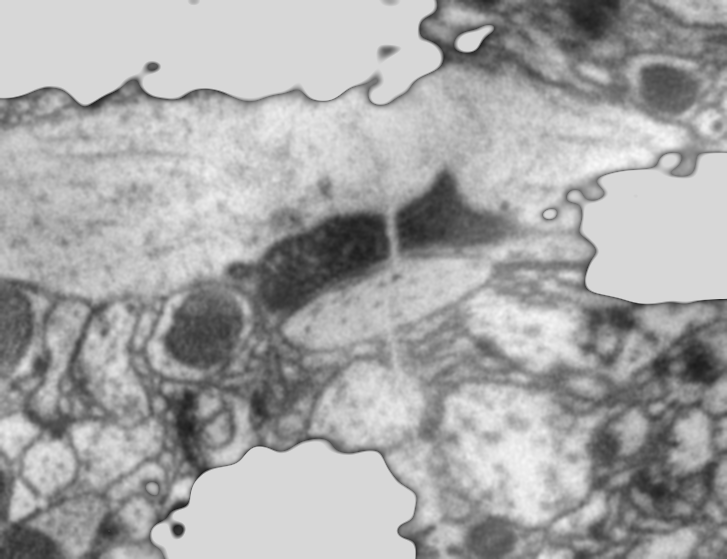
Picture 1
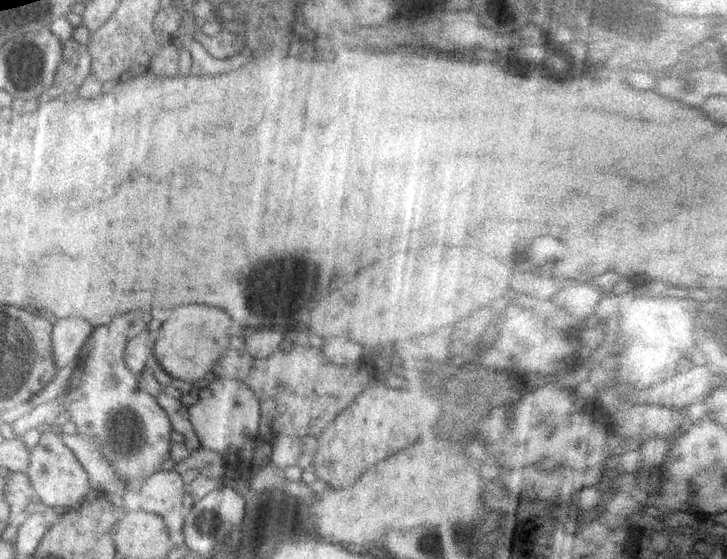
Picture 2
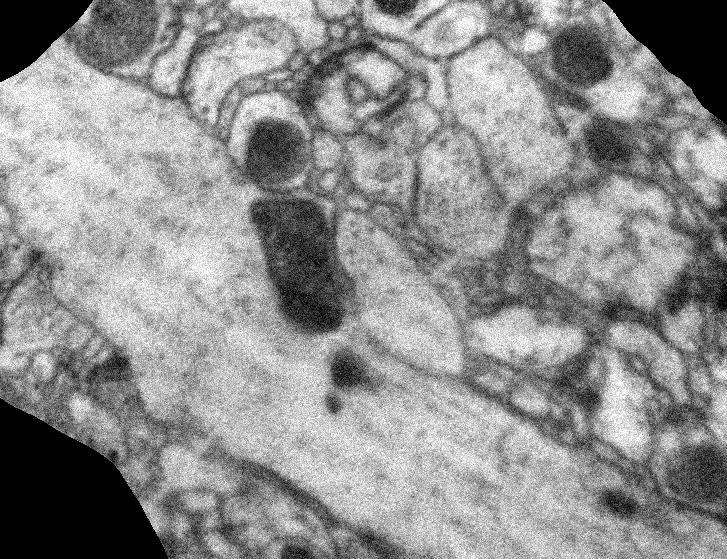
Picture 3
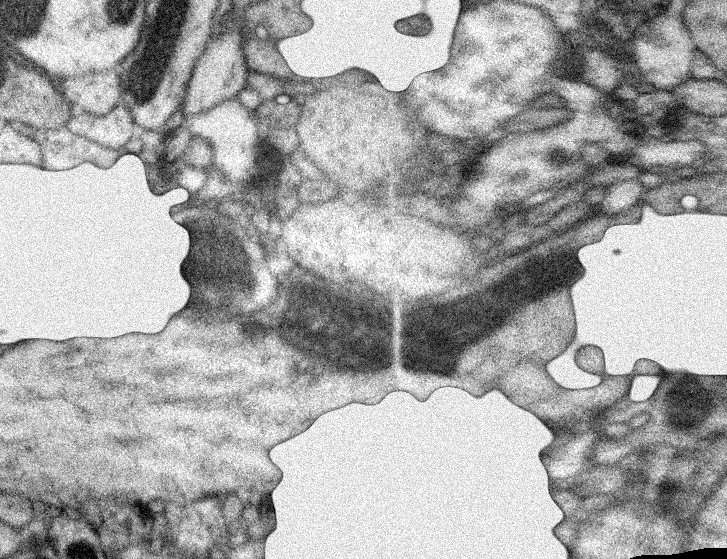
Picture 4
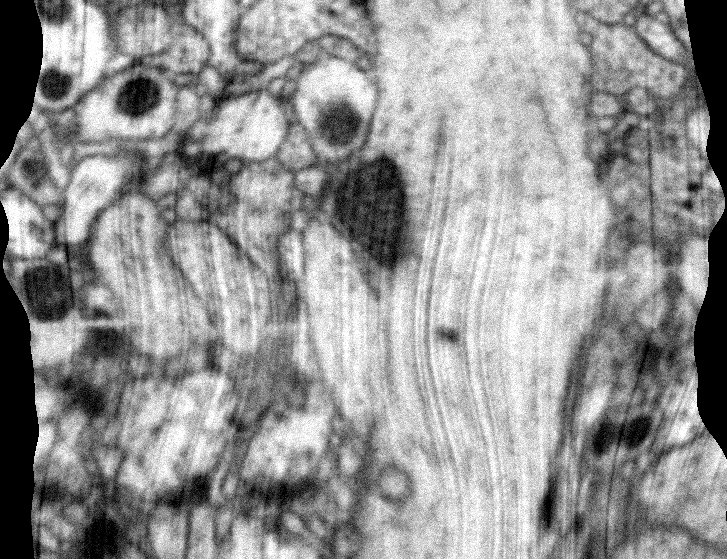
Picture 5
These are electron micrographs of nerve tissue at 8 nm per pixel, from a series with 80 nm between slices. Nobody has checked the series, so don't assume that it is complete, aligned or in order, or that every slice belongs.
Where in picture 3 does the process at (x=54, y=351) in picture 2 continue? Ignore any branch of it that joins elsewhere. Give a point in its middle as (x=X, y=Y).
(x=166, y=74)

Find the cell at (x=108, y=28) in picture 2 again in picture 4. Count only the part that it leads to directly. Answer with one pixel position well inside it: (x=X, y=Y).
(x=189, y=531)

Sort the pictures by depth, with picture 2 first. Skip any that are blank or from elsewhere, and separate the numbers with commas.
2, 5, 3, 1, 4

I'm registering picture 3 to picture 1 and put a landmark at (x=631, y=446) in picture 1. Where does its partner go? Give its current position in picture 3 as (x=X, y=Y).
(x=694, y=315)

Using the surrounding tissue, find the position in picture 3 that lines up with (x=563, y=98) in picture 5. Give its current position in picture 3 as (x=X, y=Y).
(x=97, y=300)

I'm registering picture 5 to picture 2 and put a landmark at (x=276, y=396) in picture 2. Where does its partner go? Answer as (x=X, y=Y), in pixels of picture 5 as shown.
(x=257, y=180)

